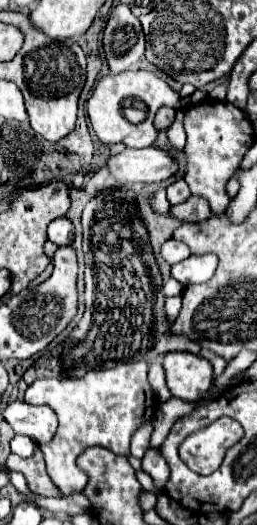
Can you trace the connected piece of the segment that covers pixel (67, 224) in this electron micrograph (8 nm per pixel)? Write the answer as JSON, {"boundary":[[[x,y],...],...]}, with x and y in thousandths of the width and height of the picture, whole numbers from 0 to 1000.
{"boundary":[[[249,410],[249,413],[218,413],[195,429],[187,429],[187,455],[210,459],[218,467],[280,467],[288,459],[288,425]]]}

